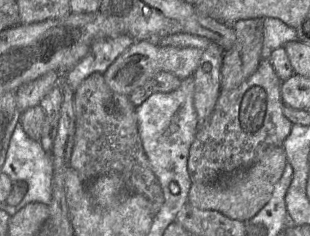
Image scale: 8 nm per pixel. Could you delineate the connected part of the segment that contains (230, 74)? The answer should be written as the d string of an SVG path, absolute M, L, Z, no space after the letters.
M262 19L239 20L232 27L236 41L230 50L224 51L221 90L234 89L250 78L263 57Z

